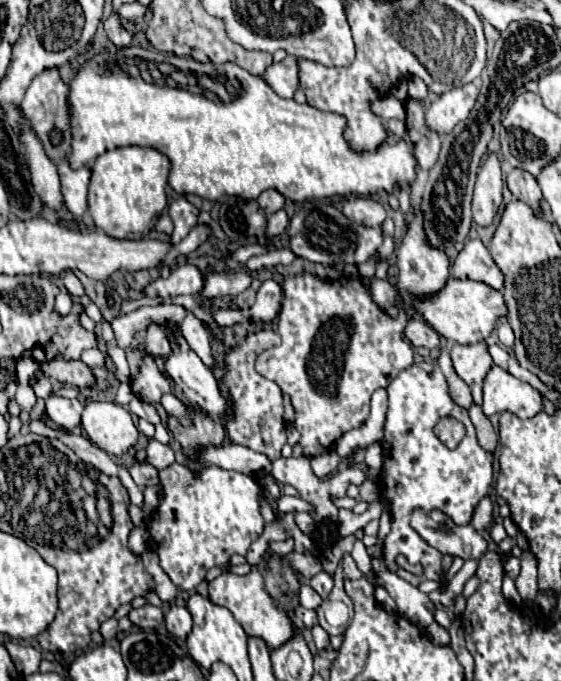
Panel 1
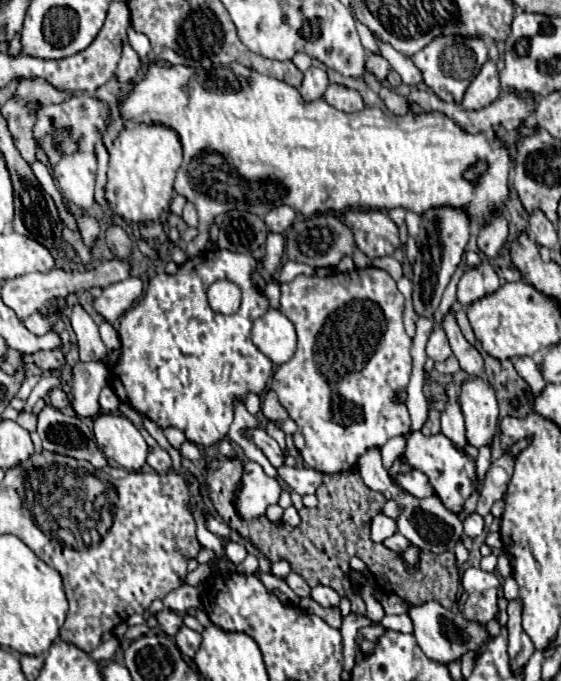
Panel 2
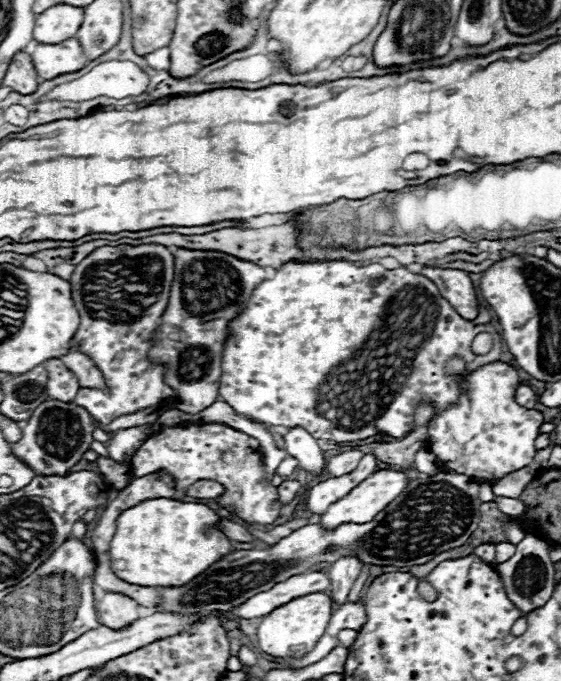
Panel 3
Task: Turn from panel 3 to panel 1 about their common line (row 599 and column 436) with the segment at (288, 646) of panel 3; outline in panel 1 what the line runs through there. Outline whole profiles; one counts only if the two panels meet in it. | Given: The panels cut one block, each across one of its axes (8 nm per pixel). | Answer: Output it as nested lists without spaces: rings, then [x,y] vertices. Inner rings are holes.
[[[450,278],[444,290],[440,290],[430,298],[414,302],[414,306],[422,312],[424,320],[440,336],[458,344],[476,344],[482,342],[482,338],[486,340],[496,328],[496,320],[508,316],[506,302],[500,290],[494,290],[488,284],[478,284],[474,280],[456,280],[456,278]]]

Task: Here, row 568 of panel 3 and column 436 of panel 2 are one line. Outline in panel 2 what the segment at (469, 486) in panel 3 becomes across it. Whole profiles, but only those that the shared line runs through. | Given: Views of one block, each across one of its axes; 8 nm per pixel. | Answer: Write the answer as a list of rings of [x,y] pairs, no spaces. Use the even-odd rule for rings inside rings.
[[[430,208],[422,214],[420,230],[416,236],[418,256],[414,262],[414,308],[418,314],[432,320],[432,314],[436,312],[442,292],[448,286],[456,266],[462,260],[464,248],[470,238],[470,214],[464,208]]]

